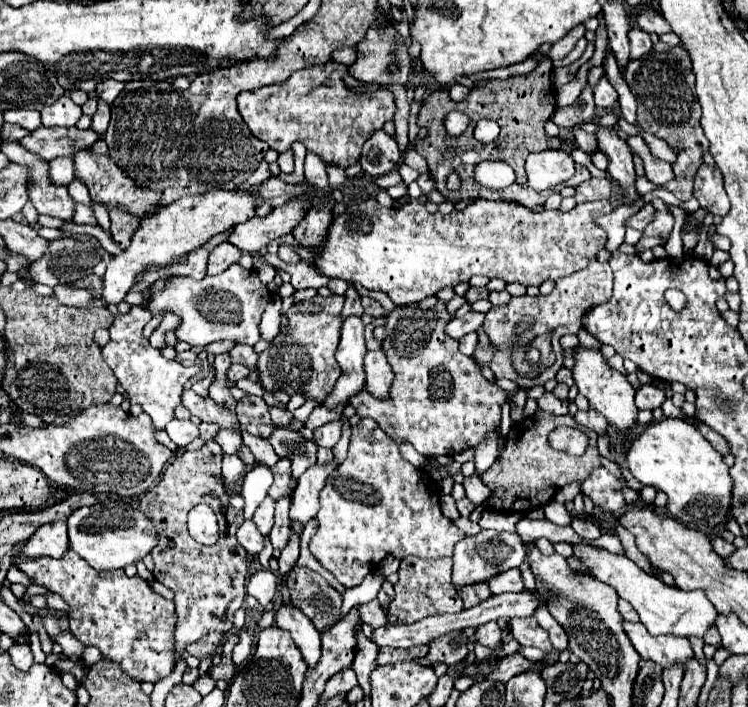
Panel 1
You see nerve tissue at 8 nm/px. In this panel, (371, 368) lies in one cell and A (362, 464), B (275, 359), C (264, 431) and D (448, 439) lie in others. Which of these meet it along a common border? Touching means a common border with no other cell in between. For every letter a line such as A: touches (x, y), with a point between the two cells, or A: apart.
A: apart
B: apart
C: apart
D: touches (392, 382)

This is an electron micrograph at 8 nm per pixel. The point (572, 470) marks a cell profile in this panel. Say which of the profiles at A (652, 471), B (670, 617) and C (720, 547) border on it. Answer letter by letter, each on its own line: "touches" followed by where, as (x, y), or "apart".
A: apart
B: apart
C: apart

